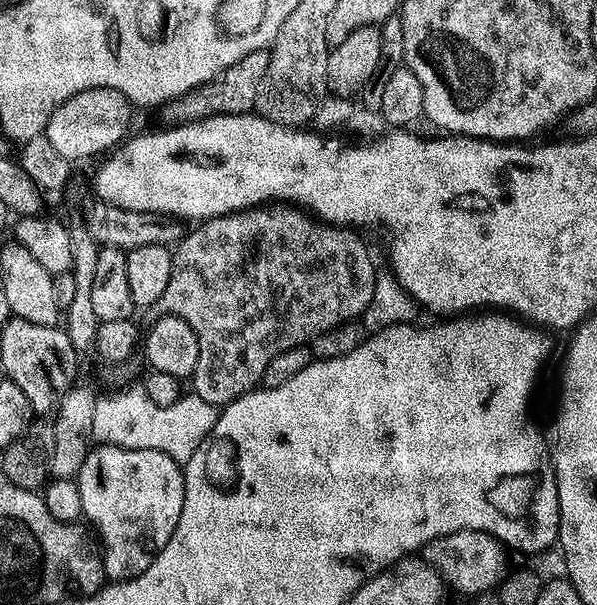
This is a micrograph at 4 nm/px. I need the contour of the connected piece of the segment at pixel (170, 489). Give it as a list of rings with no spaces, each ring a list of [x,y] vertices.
[[[91,448],[88,455],[85,456],[83,467],[80,468],[77,481],[81,488],[81,504],[83,505],[83,518],[93,527],[94,533],[99,533],[98,541],[101,543],[101,553],[103,556],[103,572],[111,582],[124,582],[126,578],[136,578],[141,572],[145,572],[145,568],[149,568],[149,564],[153,564],[153,560],[161,552],[161,548],[165,548],[165,544],[169,544],[169,536],[173,536],[173,528],[177,528],[177,520],[179,519],[179,508],[181,499],[185,496],[185,484],[181,481],[180,463],[173,461],[172,458],[164,458],[161,452],[156,450],[121,450],[118,448]]]

